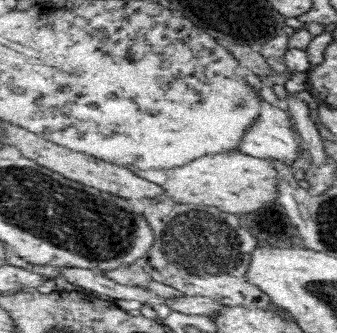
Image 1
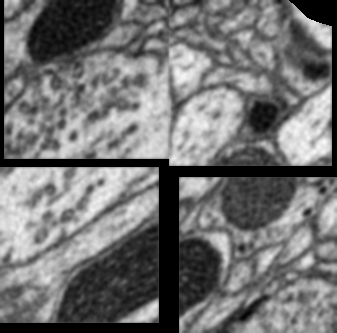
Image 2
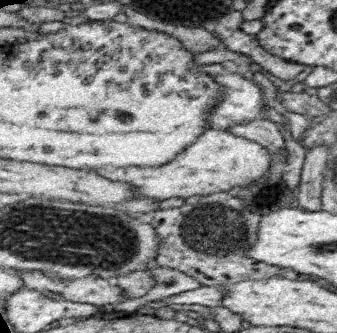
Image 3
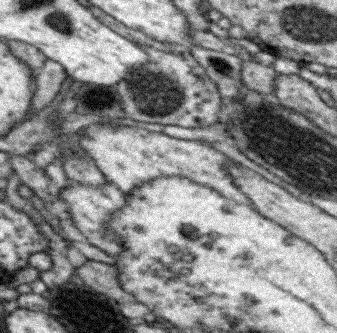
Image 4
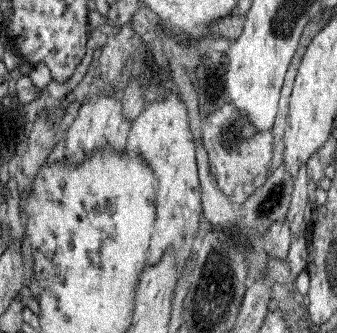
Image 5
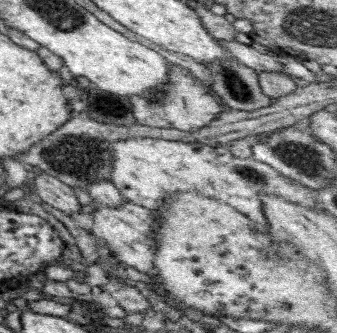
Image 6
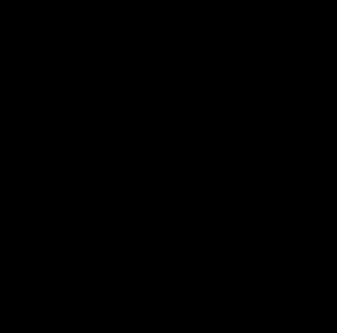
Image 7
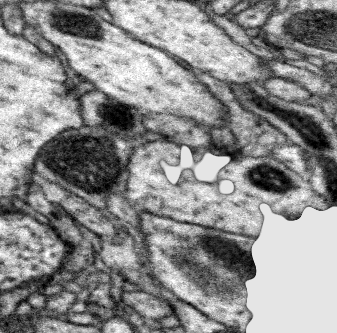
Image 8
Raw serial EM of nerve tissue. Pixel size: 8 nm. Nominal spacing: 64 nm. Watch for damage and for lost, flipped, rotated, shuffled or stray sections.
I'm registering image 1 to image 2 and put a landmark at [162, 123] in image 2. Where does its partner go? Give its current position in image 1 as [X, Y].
[192, 138]

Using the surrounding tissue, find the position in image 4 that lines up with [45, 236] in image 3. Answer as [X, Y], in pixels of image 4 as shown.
[310, 156]

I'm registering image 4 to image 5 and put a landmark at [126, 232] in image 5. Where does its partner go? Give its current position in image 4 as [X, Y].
[220, 225]

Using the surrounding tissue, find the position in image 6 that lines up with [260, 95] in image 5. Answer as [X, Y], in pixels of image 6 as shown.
[125, 59]

